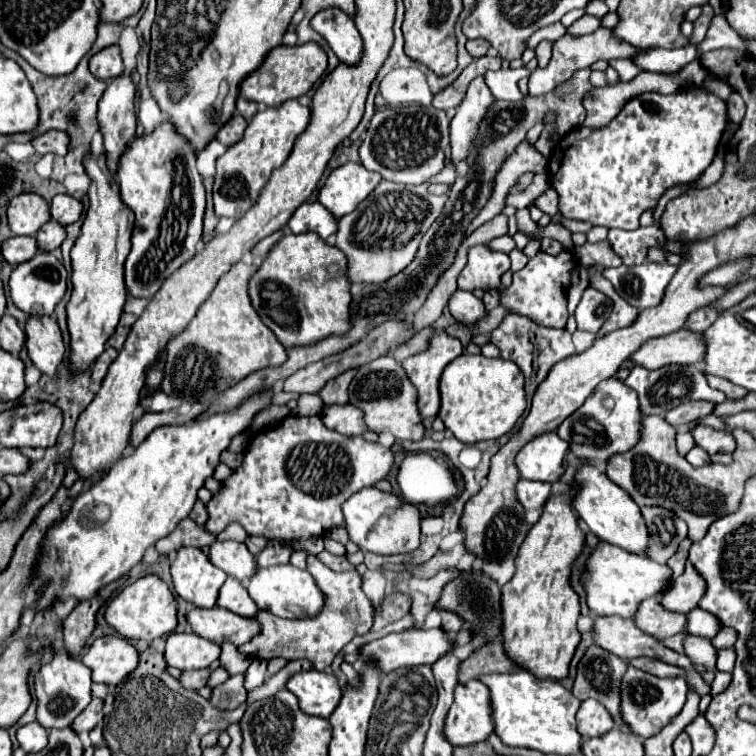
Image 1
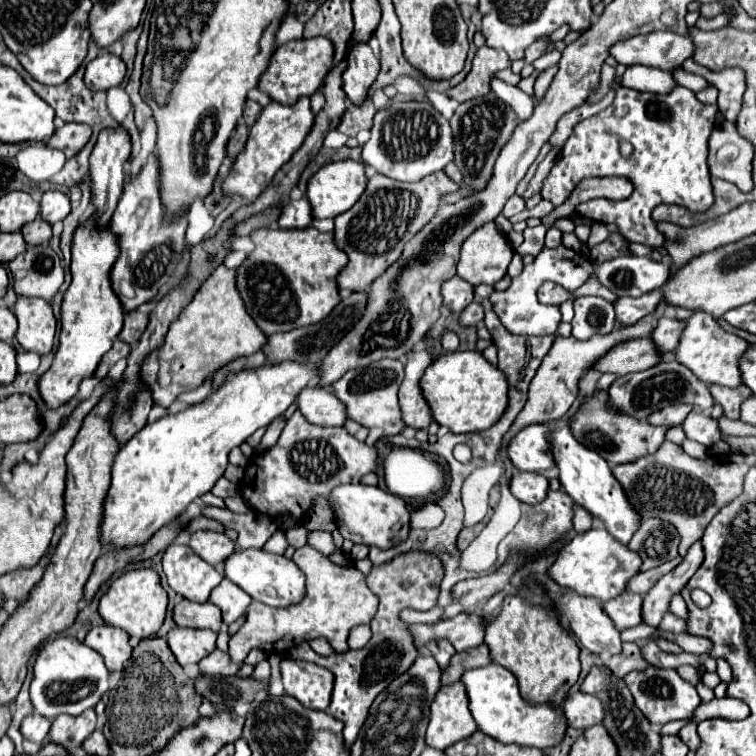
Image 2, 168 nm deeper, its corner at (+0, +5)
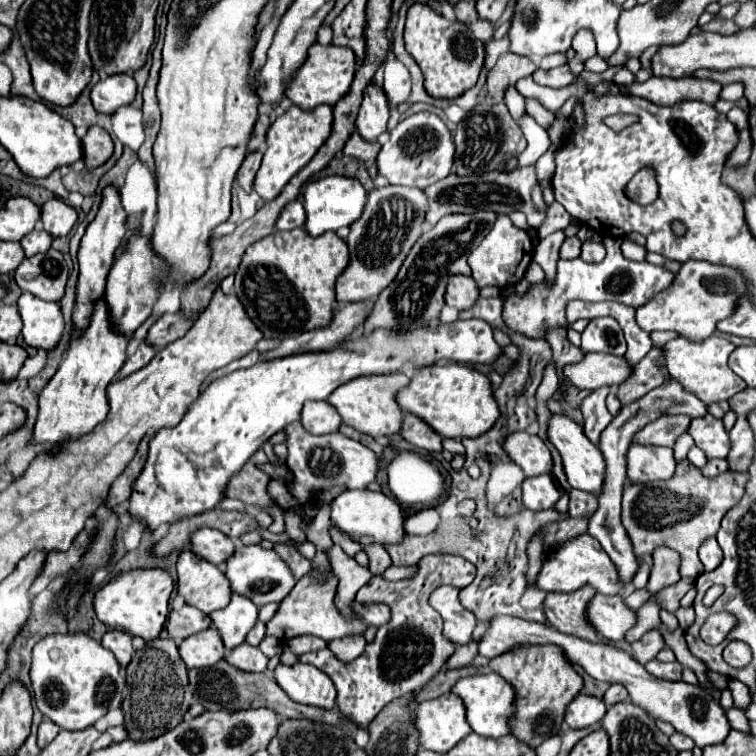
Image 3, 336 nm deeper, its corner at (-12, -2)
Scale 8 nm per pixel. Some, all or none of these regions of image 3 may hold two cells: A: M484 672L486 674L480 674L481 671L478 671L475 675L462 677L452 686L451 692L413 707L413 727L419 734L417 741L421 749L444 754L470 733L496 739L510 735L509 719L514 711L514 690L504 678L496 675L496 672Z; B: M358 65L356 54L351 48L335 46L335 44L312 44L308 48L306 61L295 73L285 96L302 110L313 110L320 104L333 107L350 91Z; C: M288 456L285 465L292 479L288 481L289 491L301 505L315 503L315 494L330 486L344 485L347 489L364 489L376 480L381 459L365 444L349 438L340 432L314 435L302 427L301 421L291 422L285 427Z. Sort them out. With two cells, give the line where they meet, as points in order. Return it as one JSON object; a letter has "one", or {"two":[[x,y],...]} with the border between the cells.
{"A":{"two":[[451,691],[461,700],[467,723],[472,732]]},"B":"one","C":"one"}

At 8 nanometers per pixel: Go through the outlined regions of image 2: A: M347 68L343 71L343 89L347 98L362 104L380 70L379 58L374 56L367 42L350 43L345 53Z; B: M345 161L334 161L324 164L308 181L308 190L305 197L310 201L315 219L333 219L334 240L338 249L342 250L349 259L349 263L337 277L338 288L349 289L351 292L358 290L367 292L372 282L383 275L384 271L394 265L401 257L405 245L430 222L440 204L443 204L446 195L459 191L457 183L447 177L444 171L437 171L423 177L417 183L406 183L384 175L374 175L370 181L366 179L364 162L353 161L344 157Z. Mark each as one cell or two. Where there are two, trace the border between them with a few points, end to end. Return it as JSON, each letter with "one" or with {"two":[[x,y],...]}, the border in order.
{"A":"one","B":{"two":[[368,181],[355,203],[333,219]]}}

